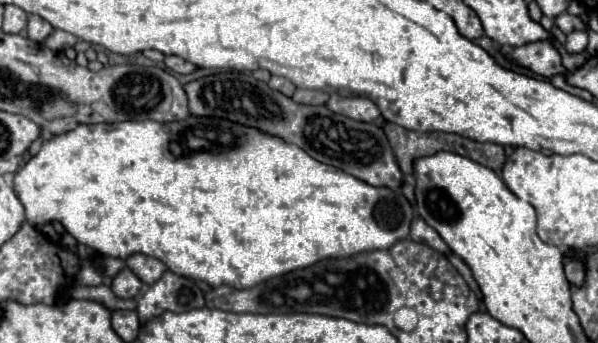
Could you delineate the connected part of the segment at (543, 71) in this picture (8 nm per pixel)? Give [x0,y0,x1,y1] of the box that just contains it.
[509,42,565,78]

